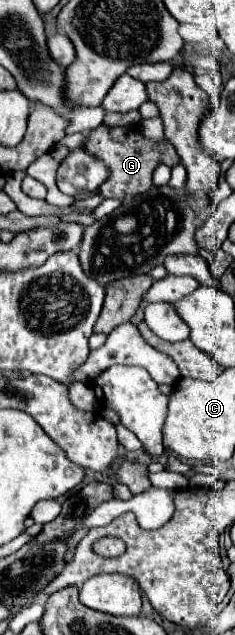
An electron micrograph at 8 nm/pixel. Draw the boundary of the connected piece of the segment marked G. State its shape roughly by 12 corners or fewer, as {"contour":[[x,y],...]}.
{"contour":[[103,126],[83,148],[109,168],[97,194],[147,192],[159,162],[181,162],[169,142],[139,128]]}

